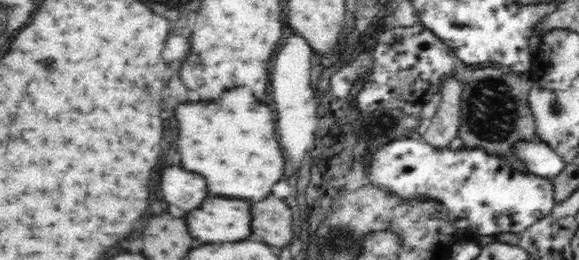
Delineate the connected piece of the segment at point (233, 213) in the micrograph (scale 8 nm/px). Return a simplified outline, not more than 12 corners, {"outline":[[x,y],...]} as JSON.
{"outline":[[207,197],[185,221],[201,243],[251,235],[249,203]]}

